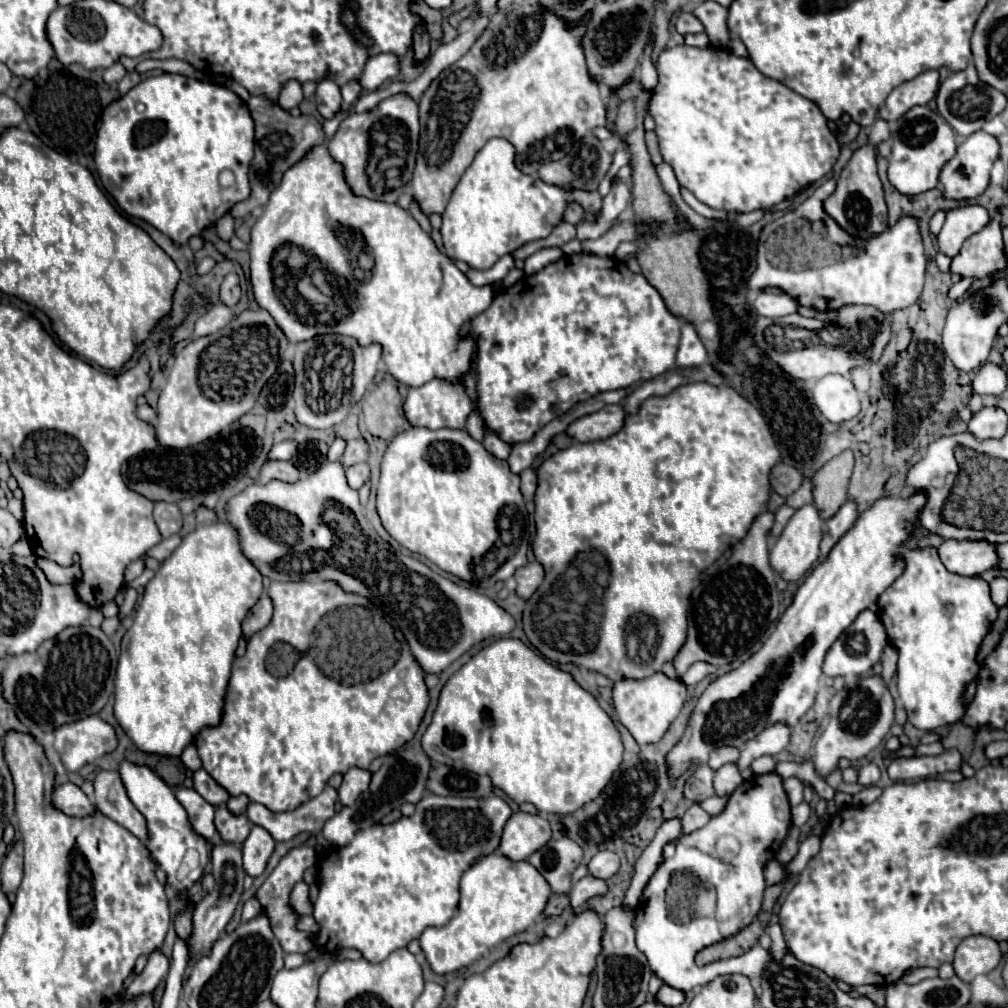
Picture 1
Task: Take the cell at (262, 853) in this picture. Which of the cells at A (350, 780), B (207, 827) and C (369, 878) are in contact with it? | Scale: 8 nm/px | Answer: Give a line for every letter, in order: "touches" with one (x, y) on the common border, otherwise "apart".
A: apart
B: apart
C: apart

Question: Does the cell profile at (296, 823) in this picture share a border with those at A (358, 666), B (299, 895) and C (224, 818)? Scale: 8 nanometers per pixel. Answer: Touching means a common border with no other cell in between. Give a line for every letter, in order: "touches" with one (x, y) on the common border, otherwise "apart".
A: touches (288, 810)
B: apart
C: touches (248, 819)

